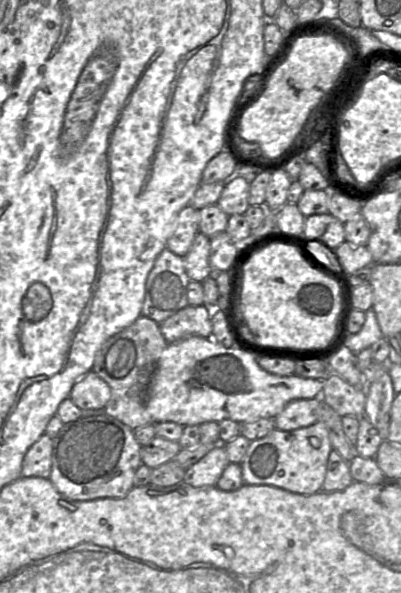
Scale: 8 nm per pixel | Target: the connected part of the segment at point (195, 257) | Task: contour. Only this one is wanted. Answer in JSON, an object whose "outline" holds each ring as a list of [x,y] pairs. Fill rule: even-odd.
{"outline":[[[199,232],[184,257],[186,273],[190,281],[203,282],[213,275],[210,264],[211,238]]]}

